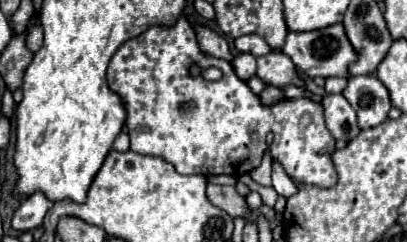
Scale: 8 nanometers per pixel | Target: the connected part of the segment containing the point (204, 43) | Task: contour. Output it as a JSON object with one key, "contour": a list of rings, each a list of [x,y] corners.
{"contour":[[[192,25],[194,31],[196,31],[196,39],[198,39],[198,45],[202,49],[202,53],[210,55],[210,57],[220,57],[220,59],[226,59],[226,61],[232,61],[232,55],[230,55],[230,49],[228,49],[228,43],[222,35],[214,33],[212,29],[206,29],[206,27],[200,27],[200,25]]]}

